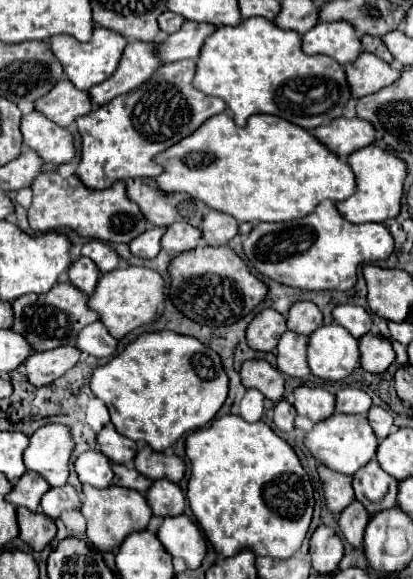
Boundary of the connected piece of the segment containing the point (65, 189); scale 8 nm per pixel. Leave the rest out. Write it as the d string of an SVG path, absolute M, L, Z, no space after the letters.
M44 172L34 178L32 192L34 200L28 208L28 222L36 232L70 228L84 238L102 240L106 244L120 244L130 242L148 228L138 206L126 198L124 182L116 182L106 190L90 190L76 176L64 180L58 172Z

